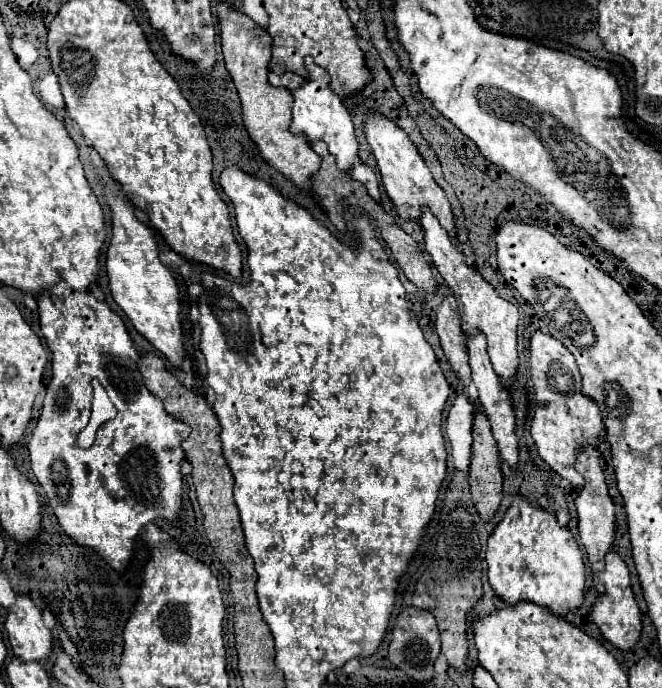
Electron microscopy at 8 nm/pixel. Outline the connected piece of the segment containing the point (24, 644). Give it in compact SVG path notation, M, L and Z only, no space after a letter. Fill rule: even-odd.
M16 595L4 621L10 647L22 661L44 661L52 651L52 631L42 621L42 611L28 595Z

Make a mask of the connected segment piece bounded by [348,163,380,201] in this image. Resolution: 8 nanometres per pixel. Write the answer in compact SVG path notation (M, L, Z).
M358 163L358 165L354 165L354 167L348 171L348 175L350 175L352 179L360 181L360 183L368 189L368 193L370 193L376 201L380 201L378 181L376 181L376 175L374 175L374 169L372 169L372 167L368 167L368 165L364 165L364 163Z

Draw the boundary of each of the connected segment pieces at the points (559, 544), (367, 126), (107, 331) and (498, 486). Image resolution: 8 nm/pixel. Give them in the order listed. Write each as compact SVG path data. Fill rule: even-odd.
M518 495L508 507L504 519L496 525L486 547L488 581L506 603L522 599L546 605L552 613L564 615L584 601L584 561L570 527L560 527L556 515L532 505Z
M372 109L366 111L362 127L364 127L366 139L372 147L372 153L376 157L386 193L392 199L392 203L396 205L398 215L404 217L404 219L406 217L420 217L420 207L428 205L430 211L438 217L440 225L450 233L452 241L456 241L456 229L454 229L454 217L452 217L452 211L450 211L450 203L448 203L444 191L432 179L432 173L430 173L428 165L424 163L422 155L418 153L418 149L410 141L410 137L390 117L382 115L380 111L372 111ZM406 205L410 205L410 211L406 211Z
M42 291L38 295L38 315L42 335L52 351L52 381L44 397L42 415L28 443L32 471L46 491L62 531L68 533L78 545L94 547L98 555L102 555L114 569L122 571L126 561L132 557L136 537L140 537L148 523L154 523L160 517L166 521L178 519L182 501L180 461L184 457L180 443L188 435L188 427L166 413L164 401L146 389L142 373L136 365L138 351L132 345L124 321L90 291L70 291L70 297L58 303L54 301L52 293ZM94 377L98 377L108 391L118 415L98 429L96 441L90 449L78 449L74 447L74 441L90 417L90 381Z
M474 409L474 423L472 423L472 457L470 457L470 493L472 501L478 509L478 513L484 517L484 521L490 521L496 509L500 507L502 501L502 471L500 471L500 455L498 455L498 445L496 439L490 431L488 417L482 409Z

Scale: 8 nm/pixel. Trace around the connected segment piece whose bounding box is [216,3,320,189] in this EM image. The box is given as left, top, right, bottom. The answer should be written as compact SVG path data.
M218 3L216 7L218 25L220 25L220 37L222 37L222 53L226 61L226 69L234 79L234 85L238 89L240 101L242 101L242 117L244 125L252 137L252 141L258 145L260 155L280 173L290 177L298 187L310 189L310 177L320 169L320 157L312 151L308 145L308 139L304 135L292 133L292 93L288 89L272 87L268 83L268 61L272 57L270 49L262 43L258 25L238 9L234 9L230 3Z

